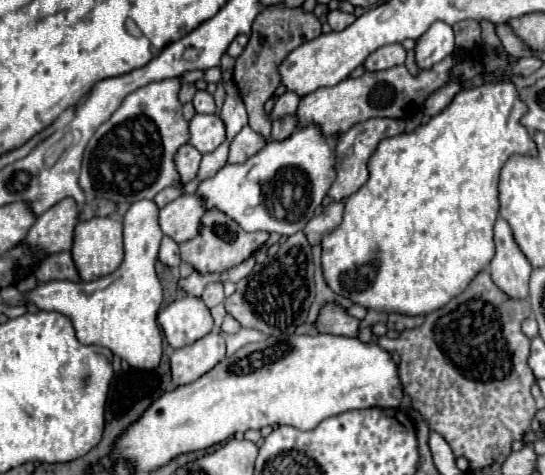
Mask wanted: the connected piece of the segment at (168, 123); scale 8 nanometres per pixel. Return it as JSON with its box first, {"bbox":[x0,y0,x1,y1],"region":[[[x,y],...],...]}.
{"bbox":[80,77,188,203],"region":[[[180,77],[148,83],[130,93],[120,109],[98,127],[82,161],[80,187],[86,193],[114,203],[134,203],[152,199],[162,189],[180,181],[174,155],[180,145],[188,143],[188,123],[182,117],[178,91]]]}

